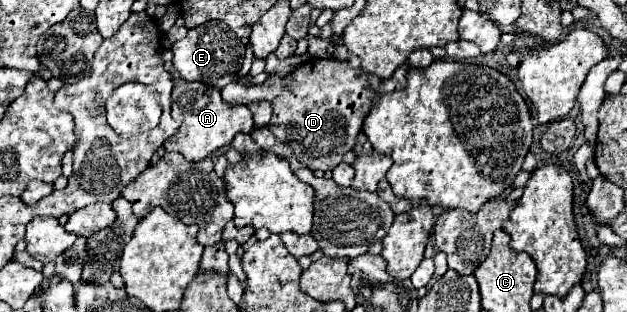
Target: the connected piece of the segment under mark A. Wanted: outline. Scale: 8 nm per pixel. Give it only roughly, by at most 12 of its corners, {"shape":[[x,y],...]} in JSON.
{"shape":[[173,80],[177,134],[165,140],[197,162],[253,130],[247,106],[203,82]]}

